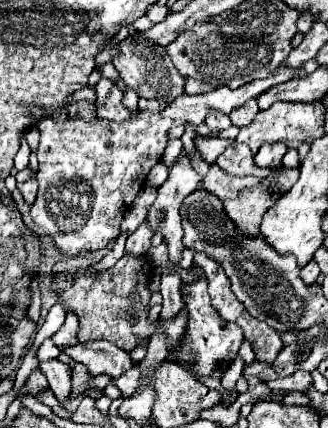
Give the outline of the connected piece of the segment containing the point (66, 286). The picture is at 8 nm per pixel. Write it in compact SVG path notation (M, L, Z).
M126 254L116 262L114 268L106 272L92 272L90 268L78 270L72 274L62 274L56 276L52 288L56 290L58 298L66 302L68 310L78 312L80 318L80 332L78 340L80 342L92 342L92 340L108 340L116 344L120 350L134 350L136 346L144 344L146 340L152 338L152 334L166 334L166 348L168 356L166 360L176 362L172 358L172 352L176 350L178 342L182 342L182 336L186 332L186 310L180 310L172 320L168 322L150 322L148 320L148 310L150 310L150 290L148 290L148 270L150 270L150 260L148 258L138 258L132 254Z

